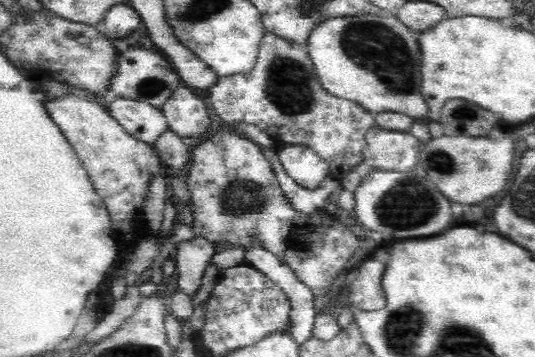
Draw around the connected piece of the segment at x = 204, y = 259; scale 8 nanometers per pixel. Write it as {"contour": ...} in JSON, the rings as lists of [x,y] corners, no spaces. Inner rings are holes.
{"contour":[[[194,237],[189,242],[181,242],[176,255],[178,270],[178,289],[191,301],[194,301],[202,287],[204,269],[216,253],[230,245],[223,239],[206,239]]]}

